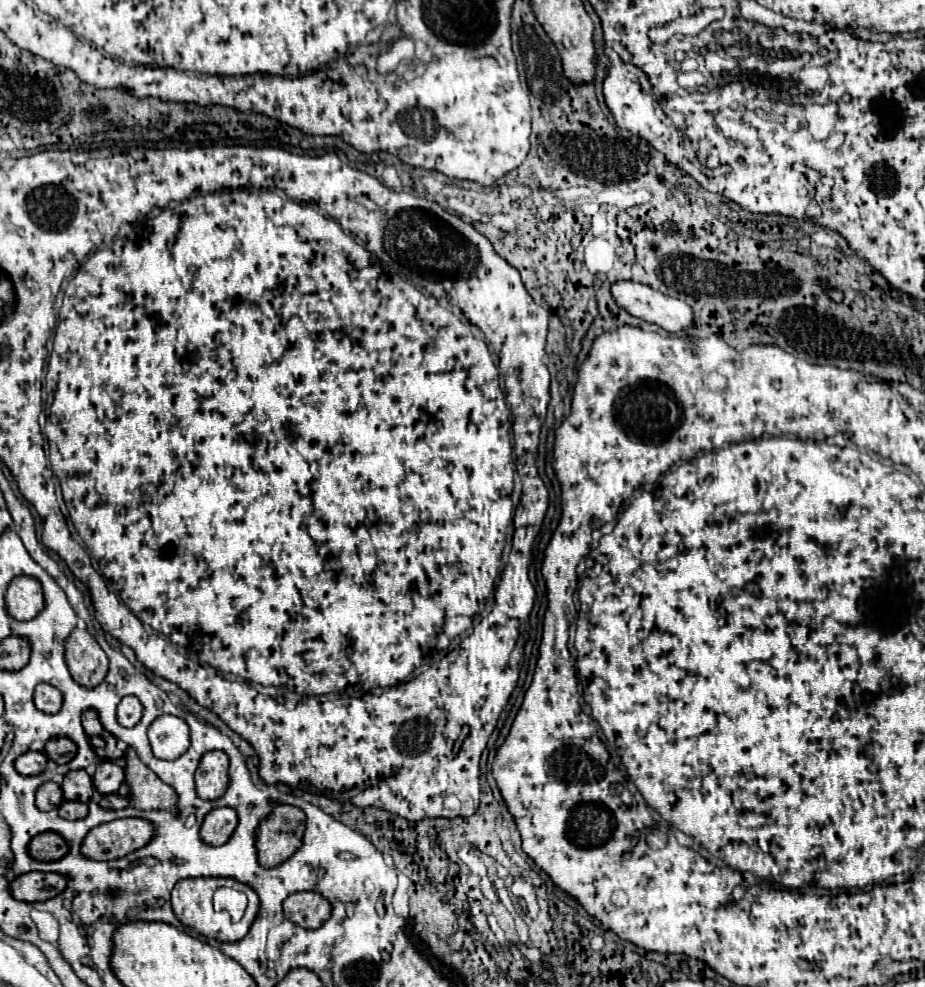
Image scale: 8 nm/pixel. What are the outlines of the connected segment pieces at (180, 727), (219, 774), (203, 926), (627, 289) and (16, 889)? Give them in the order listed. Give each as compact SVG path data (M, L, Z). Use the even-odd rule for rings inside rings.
M161 715L149 727L149 741L153 755L159 759L177 759L191 745L191 733L185 719L175 715Z
M209 751L203 755L195 773L197 795L201 799L219 799L229 785L229 757L225 751Z
M199 877L199 879L181 879L173 887L173 891L171 891L171 905L173 905L173 911L175 911L177 919L183 925L195 929L197 933L201 933L201 935L205 935L209 939L217 939L217 941L241 941L249 933L249 929L251 929L251 925L253 925L253 921L255 921L255 917L259 913L259 897L257 897L257 893L249 885L239 883L235 879L205 879L205 877ZM219 887L233 887L233 889L243 891L247 895L249 905L247 905L245 917L239 923L233 923L231 917L229 917L229 913L225 913L225 911L215 913L215 909L213 909L213 893Z
M621 281L611 287L611 293L617 305L629 311L633 317L655 323L669 333L677 333L695 325L693 309L685 301L667 297L649 285Z
M25 873L17 879L13 879L11 889L13 897L19 901L47 901L55 895L63 893L67 887L67 877L61 873Z

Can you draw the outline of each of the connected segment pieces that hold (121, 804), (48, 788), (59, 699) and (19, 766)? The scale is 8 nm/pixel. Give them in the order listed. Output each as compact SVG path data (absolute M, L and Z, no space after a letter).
M111 793L111 795L103 795L103 799L99 801L99 805L101 805L103 809L125 809L125 807L131 805L131 801L129 801L129 797Z
M47 781L37 789L37 807L41 811L53 811L63 801L63 789L55 781Z
M39 683L35 689L35 705L45 713L57 713L63 705L63 695L49 683Z
M27 751L15 761L15 769L21 775L39 775L39 773L43 773L45 765L47 765L47 755L37 753L37 751Z

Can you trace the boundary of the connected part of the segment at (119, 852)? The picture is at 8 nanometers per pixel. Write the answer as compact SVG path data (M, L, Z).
M115 819L89 831L81 849L95 861L111 861L145 847L155 835L155 825L147 819Z

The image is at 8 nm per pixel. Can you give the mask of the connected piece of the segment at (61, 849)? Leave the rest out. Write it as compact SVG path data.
M51 831L33 837L31 843L29 843L31 857L39 859L39 861L63 859L67 855L67 851L69 851L67 841L59 833L51 833Z

